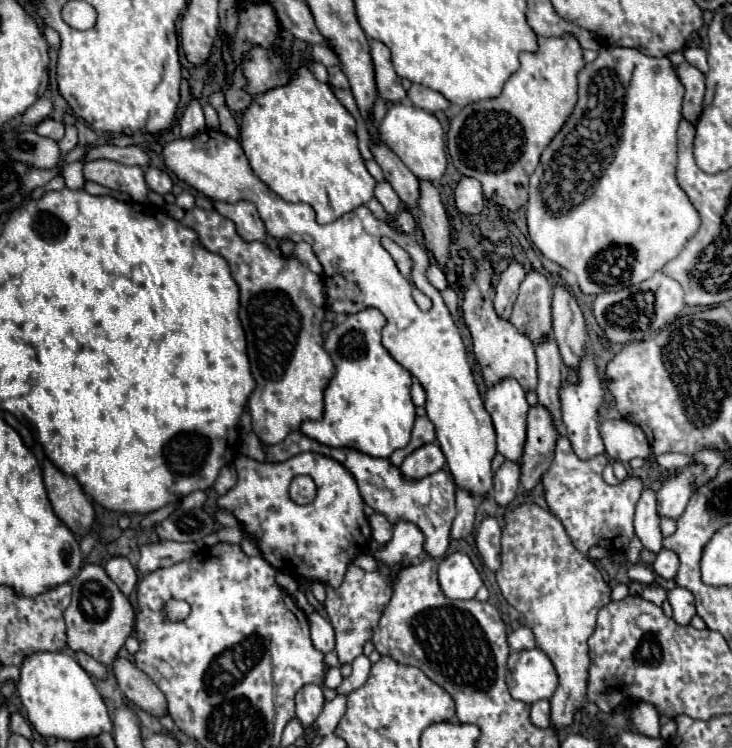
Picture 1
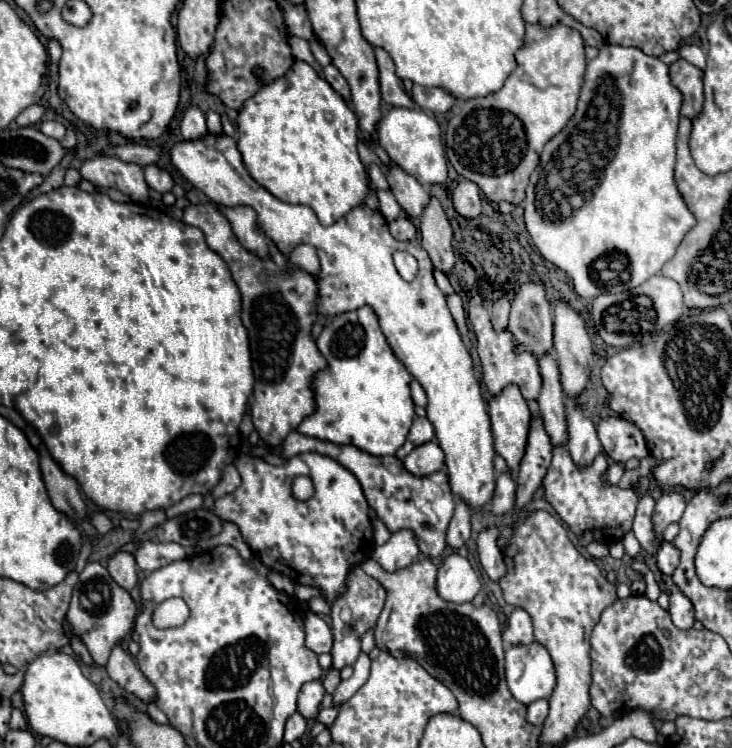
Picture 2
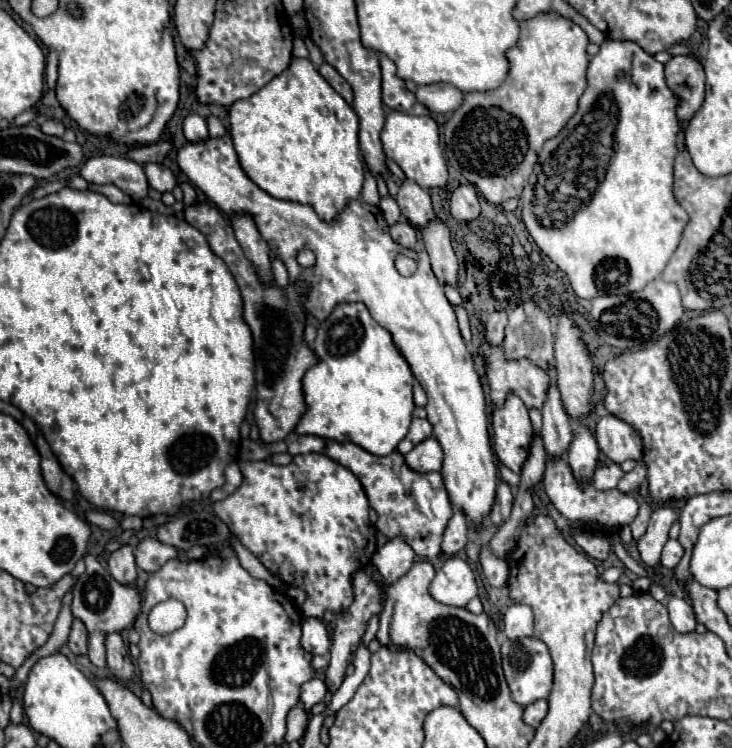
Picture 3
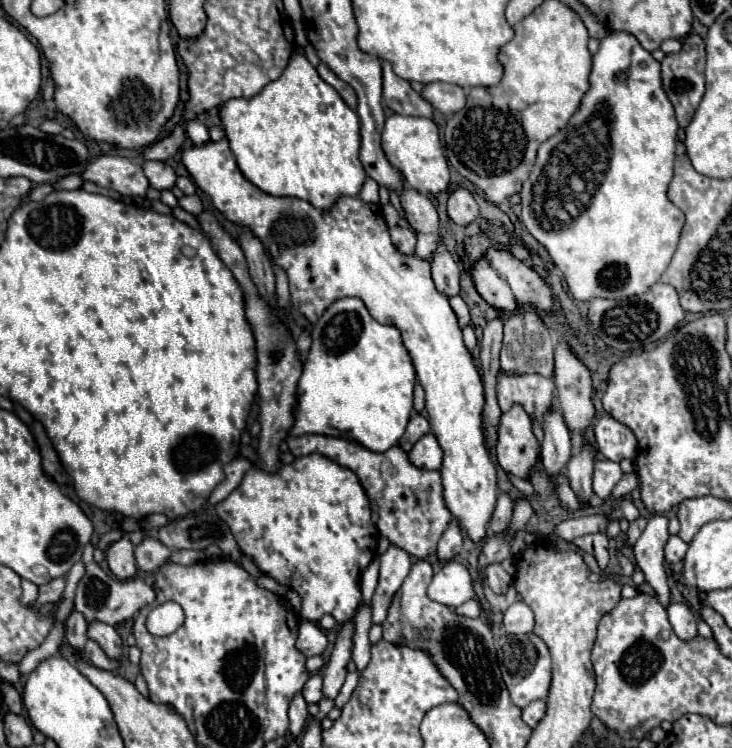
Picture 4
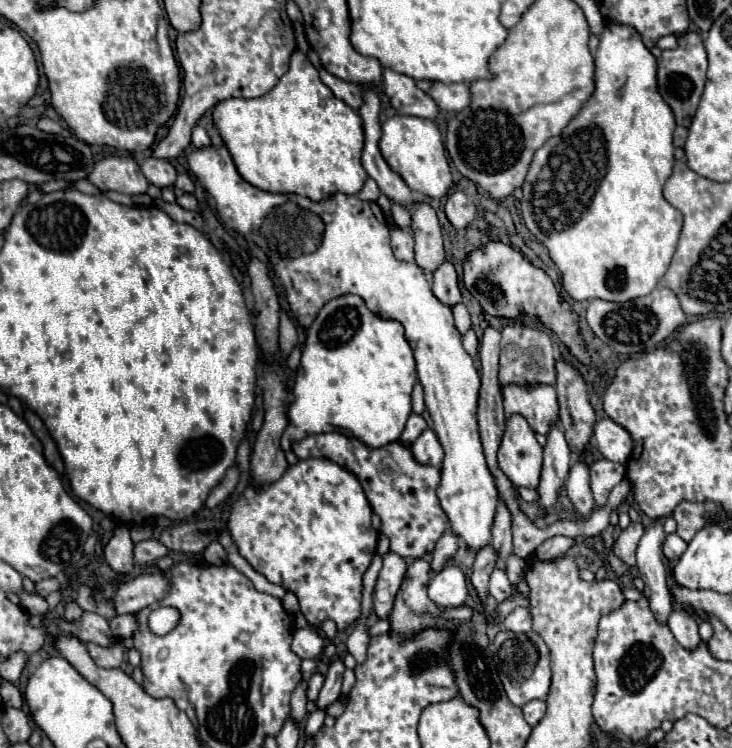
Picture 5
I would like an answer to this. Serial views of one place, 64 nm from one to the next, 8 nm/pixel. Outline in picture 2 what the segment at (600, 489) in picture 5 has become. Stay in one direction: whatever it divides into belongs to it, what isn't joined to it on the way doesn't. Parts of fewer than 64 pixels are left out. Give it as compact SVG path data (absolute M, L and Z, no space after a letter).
M616 462L610 464L608 470L606 470L606 482L604 484L608 484L608 486L618 484L618 480L622 478L622 474L624 474L624 468L620 464L616 464Z

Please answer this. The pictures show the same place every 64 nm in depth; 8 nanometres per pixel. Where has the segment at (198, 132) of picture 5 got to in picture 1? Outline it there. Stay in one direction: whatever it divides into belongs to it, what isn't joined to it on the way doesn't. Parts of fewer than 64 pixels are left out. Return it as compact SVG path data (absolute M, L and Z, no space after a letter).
M192 100L180 120L180 128L182 128L182 136L188 138L188 136L196 136L196 132L202 132L206 128L204 124L204 112L202 112L202 106Z

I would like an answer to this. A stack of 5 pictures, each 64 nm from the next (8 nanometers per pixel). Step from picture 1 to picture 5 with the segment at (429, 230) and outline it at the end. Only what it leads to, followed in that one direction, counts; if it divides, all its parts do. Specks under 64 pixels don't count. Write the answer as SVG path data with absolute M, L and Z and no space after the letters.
M444 262L432 274L432 278L434 278L432 292L442 304L446 304L448 308L454 308L456 304L460 304L462 296L460 296L460 288L458 288L458 276L456 276L456 270L450 262Z

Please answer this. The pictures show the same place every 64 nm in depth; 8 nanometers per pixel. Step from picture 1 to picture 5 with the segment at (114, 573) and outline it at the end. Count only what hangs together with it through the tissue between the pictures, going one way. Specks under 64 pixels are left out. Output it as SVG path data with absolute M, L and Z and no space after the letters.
M118 526L112 534L112 538L108 540L108 544L104 546L104 558L112 566L114 572L118 572L118 574L132 572L132 568L134 568L132 548L134 548L134 542L130 538L128 528Z

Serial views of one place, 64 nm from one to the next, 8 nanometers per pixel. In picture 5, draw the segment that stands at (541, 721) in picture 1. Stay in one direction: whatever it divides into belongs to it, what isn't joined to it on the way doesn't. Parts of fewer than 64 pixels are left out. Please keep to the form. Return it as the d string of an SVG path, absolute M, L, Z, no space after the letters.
M532 700L532 702L528 702L522 710L524 710L526 722L528 722L530 726L536 726L536 724L542 720L542 716L546 714L546 702L544 702L544 700Z

